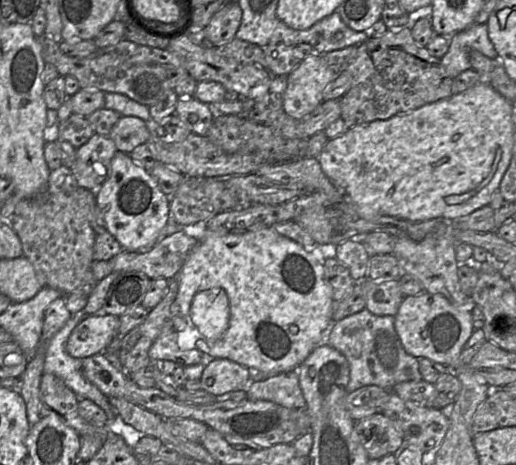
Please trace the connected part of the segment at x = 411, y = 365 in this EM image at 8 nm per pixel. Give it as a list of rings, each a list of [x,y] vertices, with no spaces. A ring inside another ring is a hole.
[[[364,308],[333,322],[328,344],[342,353],[349,363],[350,380],[346,386],[347,394],[367,385],[392,390],[400,382],[422,380],[418,359],[404,350],[395,330],[394,316],[378,316]]]

